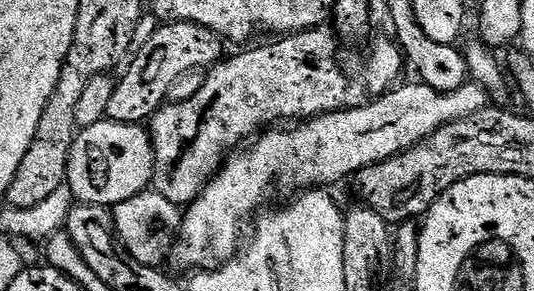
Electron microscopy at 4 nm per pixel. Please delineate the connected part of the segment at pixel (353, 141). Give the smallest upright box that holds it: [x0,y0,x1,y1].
[175,83,491,271]

